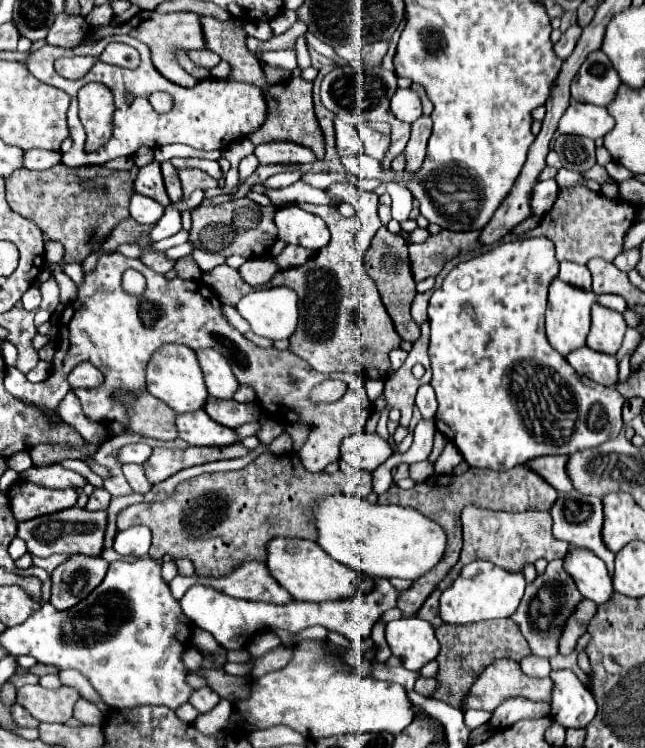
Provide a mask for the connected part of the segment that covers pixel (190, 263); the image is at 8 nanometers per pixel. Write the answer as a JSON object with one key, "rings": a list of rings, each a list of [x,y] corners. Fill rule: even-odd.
{"rings":[[[186,256],[186,258],[180,258],[178,262],[176,262],[176,272],[178,272],[178,276],[180,278],[184,278],[184,280],[200,280],[200,268],[194,264],[194,260],[192,260],[192,256]]]}

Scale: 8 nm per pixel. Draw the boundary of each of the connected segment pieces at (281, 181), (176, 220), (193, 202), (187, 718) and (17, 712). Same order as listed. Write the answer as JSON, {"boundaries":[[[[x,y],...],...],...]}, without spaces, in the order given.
{"boundaries":[[[[300,170],[279,173],[268,178],[264,183],[264,186],[265,188],[285,188],[286,186],[294,184],[301,178],[302,172],[300,172]]],[[[170,204],[164,212],[164,216],[160,218],[160,222],[152,228],[152,240],[158,242],[158,240],[164,240],[164,238],[170,238],[174,236],[176,232],[180,232],[182,228],[182,222],[180,222],[180,212],[174,210],[174,206]]],[[[194,190],[194,192],[190,194],[190,198],[188,198],[186,202],[180,202],[176,208],[178,208],[180,212],[184,212],[184,210],[190,210],[190,208],[200,206],[202,200],[204,200],[204,192],[202,192],[202,190]]],[[[186,702],[186,704],[182,704],[182,706],[176,710],[176,716],[178,716],[180,720],[184,720],[184,722],[194,722],[194,720],[198,718],[198,710],[196,710],[190,702]]],[[[18,702],[12,704],[12,720],[18,724],[18,726],[26,726],[26,728],[38,728],[40,722],[36,722]]]]}

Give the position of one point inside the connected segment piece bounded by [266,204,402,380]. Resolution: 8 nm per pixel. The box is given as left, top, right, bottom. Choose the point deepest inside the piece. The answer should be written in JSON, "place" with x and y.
{"place":[332,284]}

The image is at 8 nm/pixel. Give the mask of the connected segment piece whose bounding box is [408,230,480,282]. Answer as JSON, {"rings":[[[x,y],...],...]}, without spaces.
{"rings":[[[442,230],[436,236],[430,236],[422,244],[412,244],[408,248],[412,278],[416,282],[420,282],[428,276],[438,276],[438,272],[450,258],[454,258],[458,254],[468,254],[468,252],[480,248],[478,234],[480,234],[480,230],[478,232],[476,230],[472,230],[472,232]]]}

